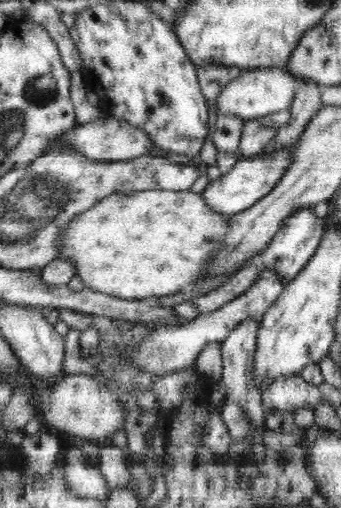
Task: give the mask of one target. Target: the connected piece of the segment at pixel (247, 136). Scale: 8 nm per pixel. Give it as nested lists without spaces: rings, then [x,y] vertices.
[[[257,118],[244,119],[238,157],[251,157],[264,151],[266,145],[276,136],[279,128],[260,125]]]

